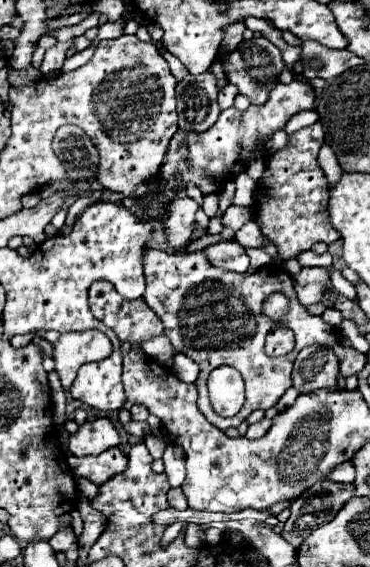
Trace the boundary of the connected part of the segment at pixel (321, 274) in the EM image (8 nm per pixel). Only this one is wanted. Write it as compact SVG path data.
M304 267L296 277L294 277L294 289L298 295L298 301L302 305L312 305L318 303L322 293L330 287L330 277L328 271L322 267Z

